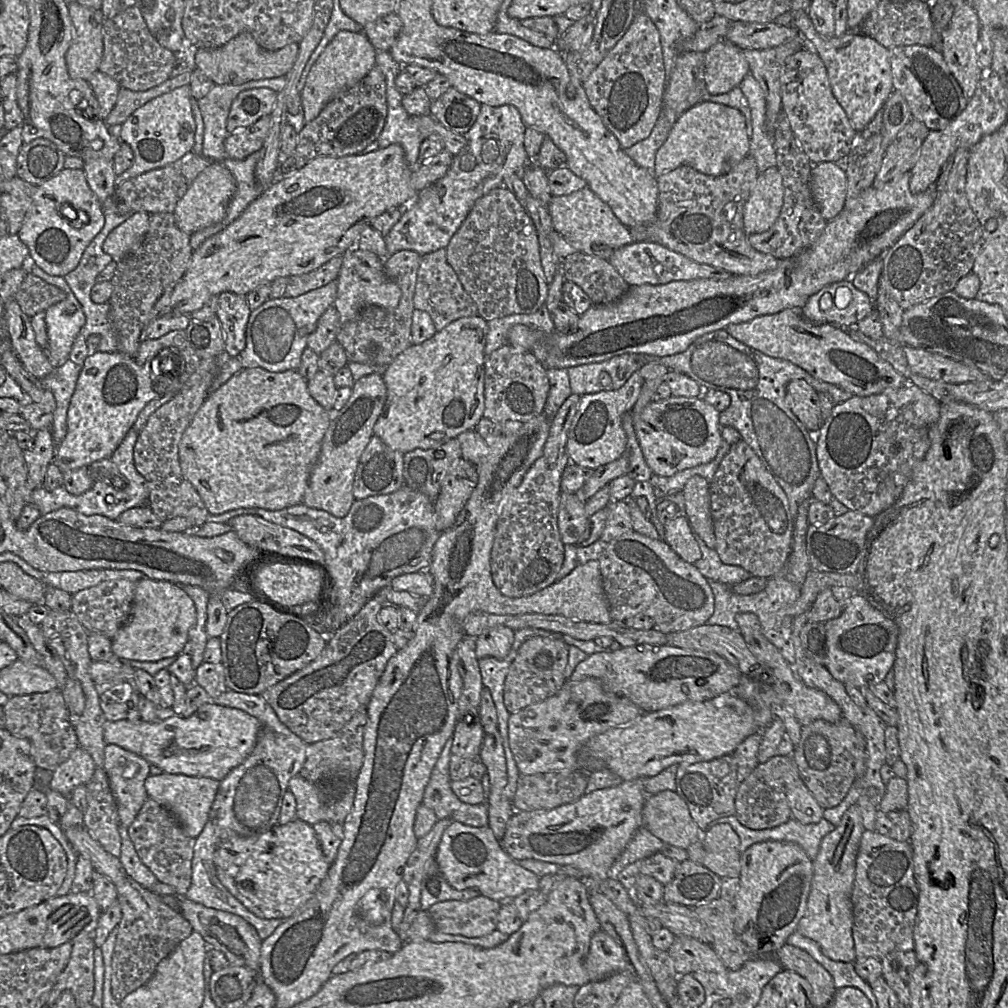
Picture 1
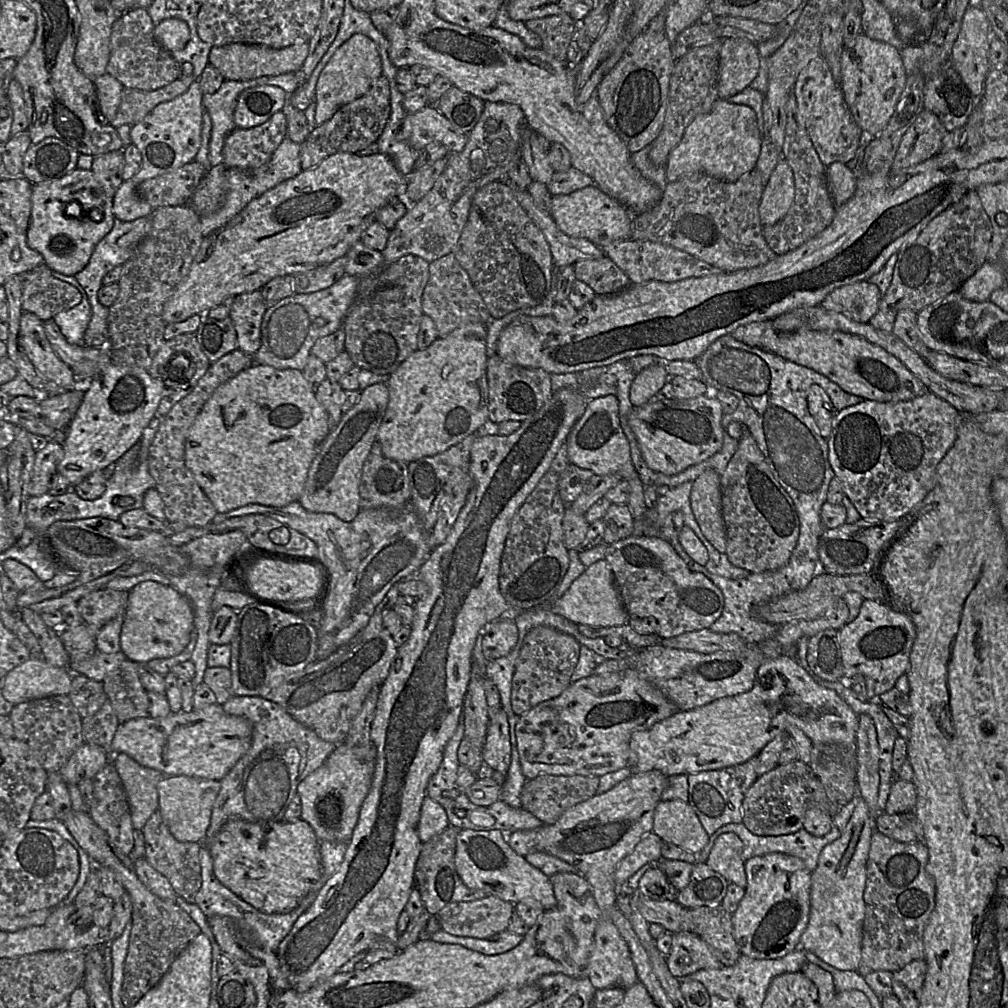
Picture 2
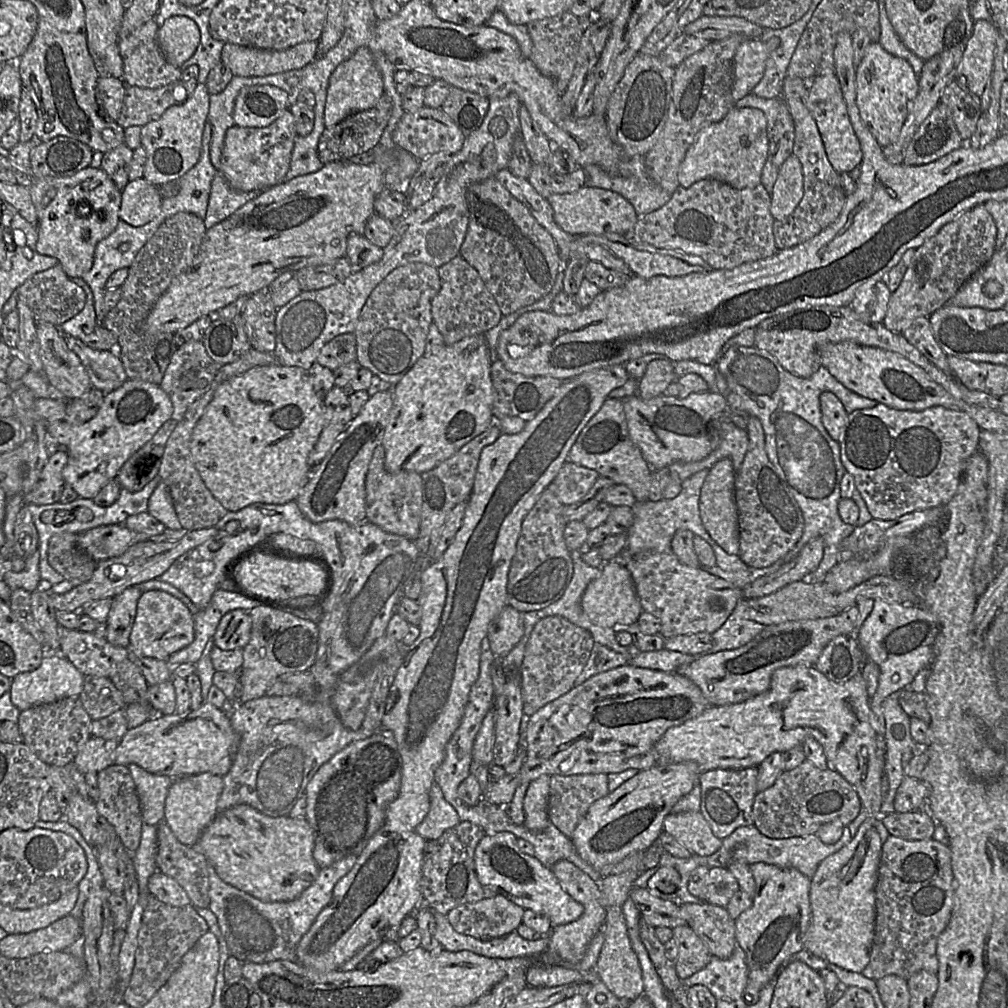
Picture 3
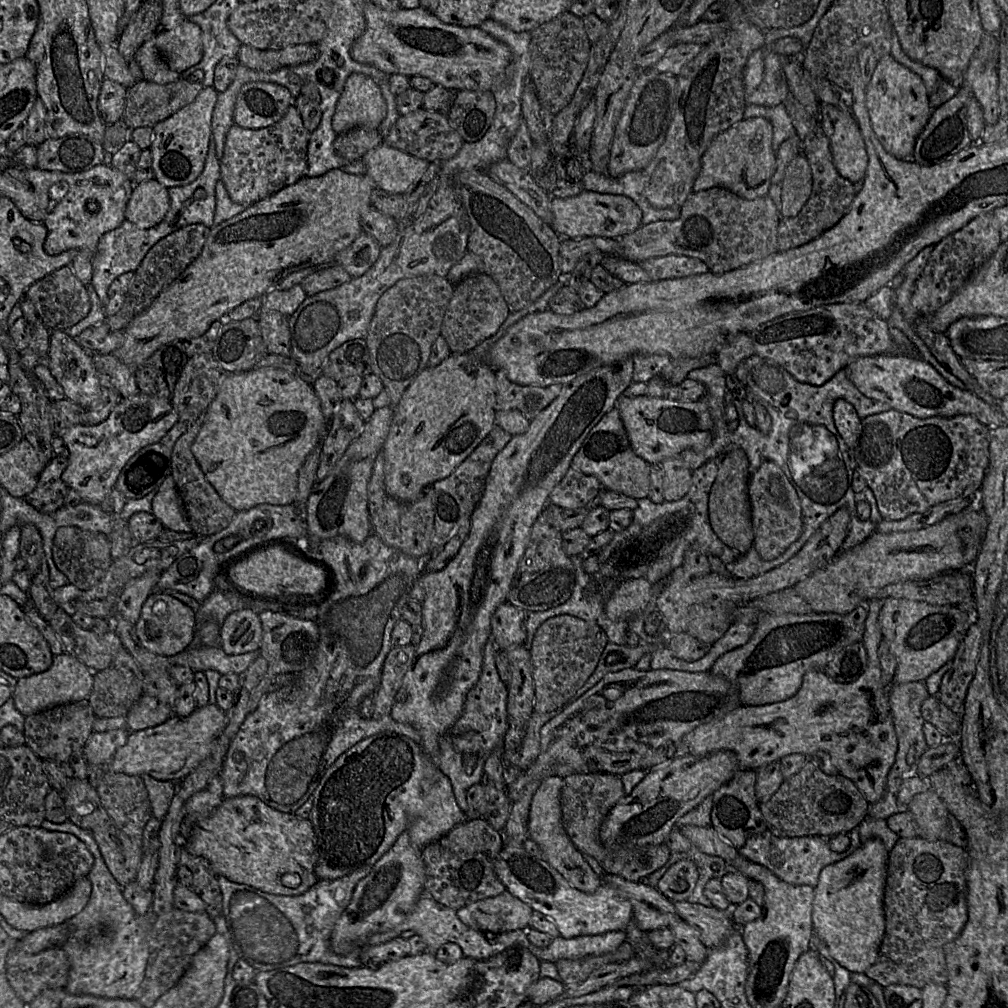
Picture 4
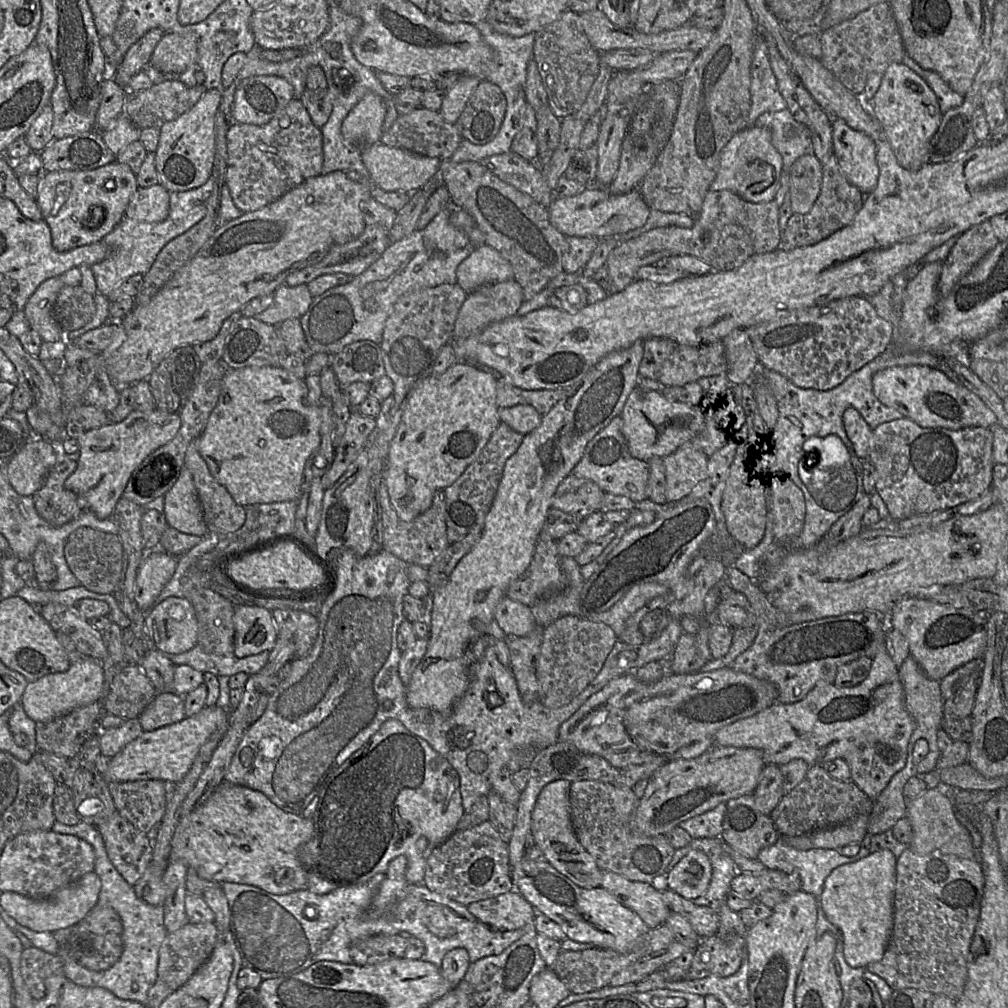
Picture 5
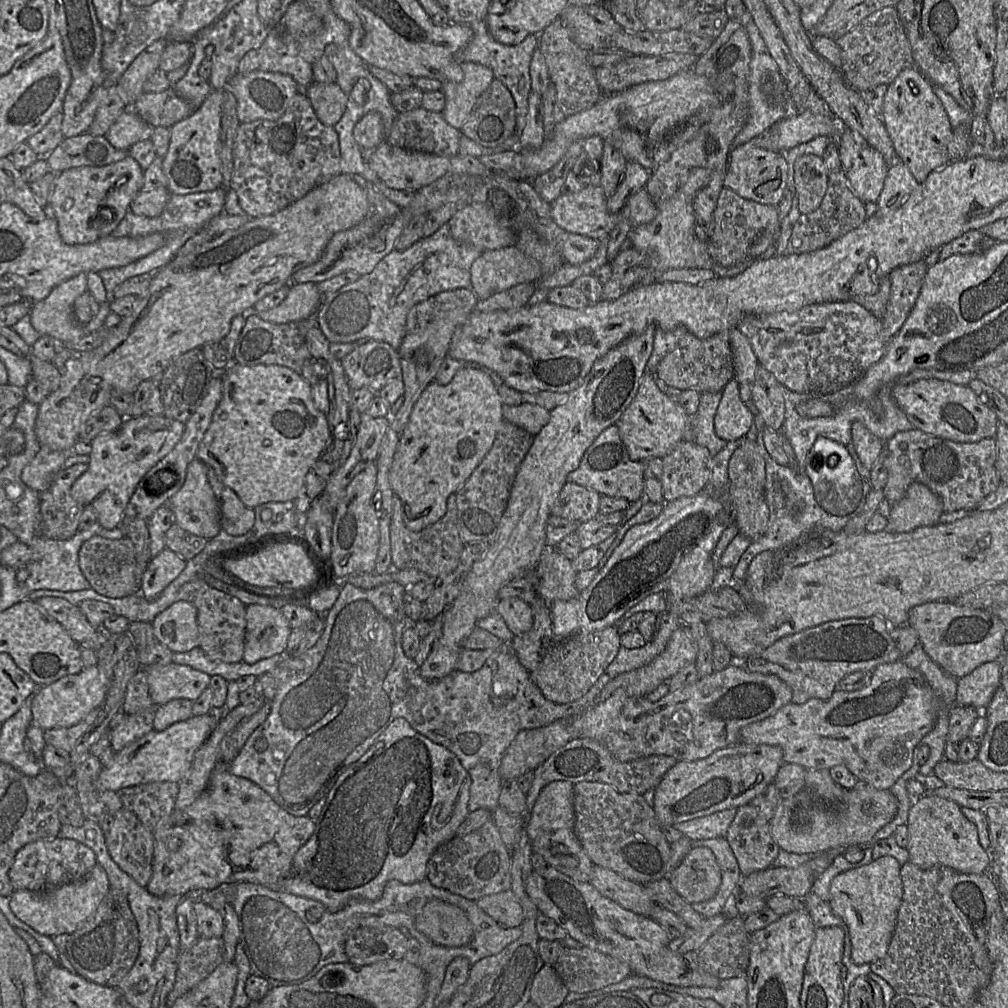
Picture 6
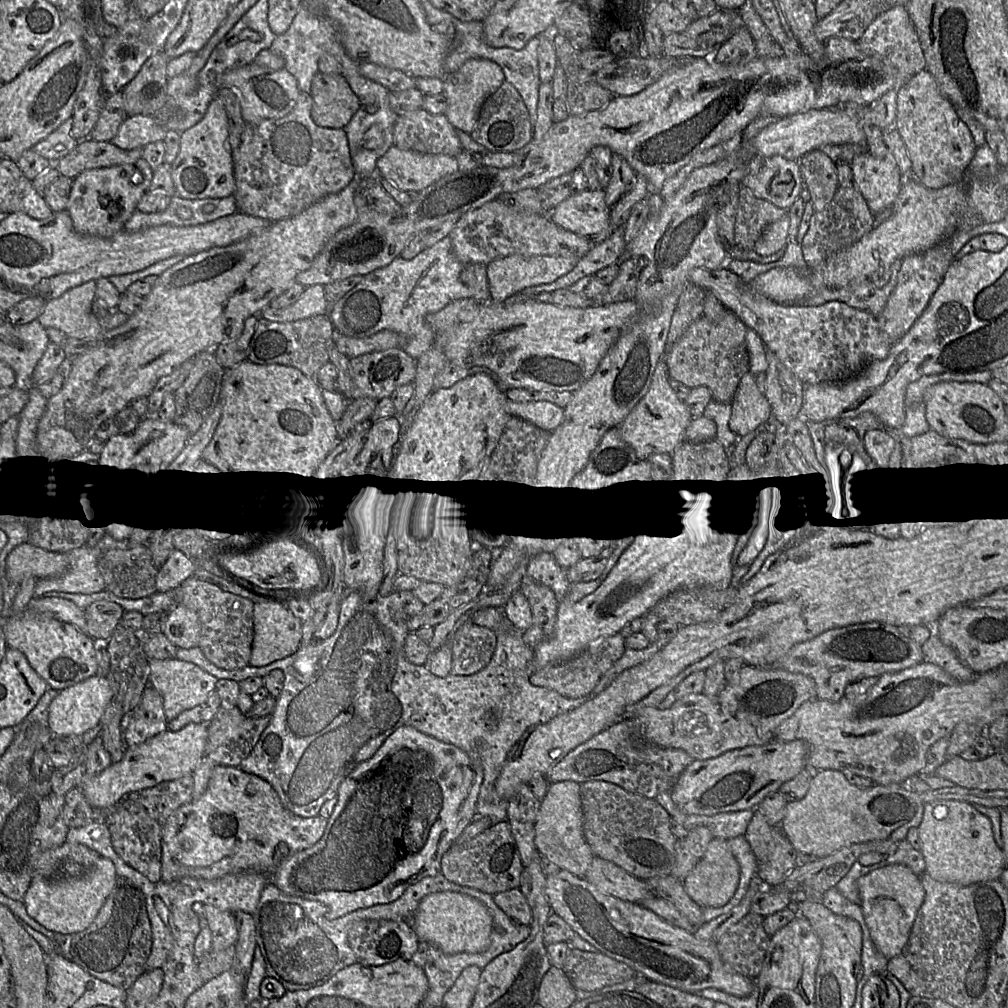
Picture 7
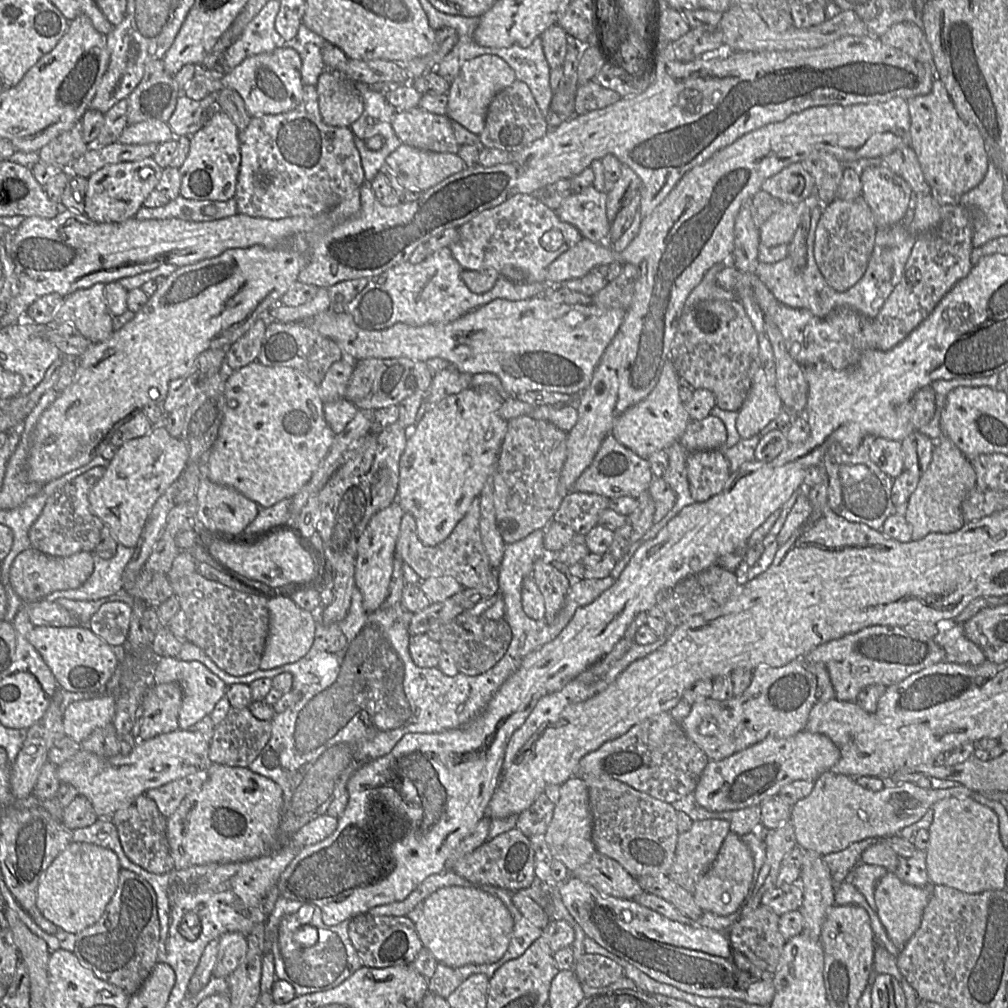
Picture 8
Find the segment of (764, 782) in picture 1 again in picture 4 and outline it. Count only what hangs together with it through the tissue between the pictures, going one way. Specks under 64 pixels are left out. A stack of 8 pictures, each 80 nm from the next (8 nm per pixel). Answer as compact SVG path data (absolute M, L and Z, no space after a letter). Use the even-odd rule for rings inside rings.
M809 759L801 770L784 779L776 793L766 802L759 803L768 831L778 837L821 836L830 838L848 833L868 815L869 802L848 778L827 775Z

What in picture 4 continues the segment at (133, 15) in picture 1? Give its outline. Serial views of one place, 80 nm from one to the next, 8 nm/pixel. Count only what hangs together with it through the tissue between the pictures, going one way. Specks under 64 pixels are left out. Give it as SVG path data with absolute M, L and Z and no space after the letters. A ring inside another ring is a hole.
M155 35L138 48L133 60L139 65L145 81L162 85L181 78L181 74L170 69L161 56L155 45Z

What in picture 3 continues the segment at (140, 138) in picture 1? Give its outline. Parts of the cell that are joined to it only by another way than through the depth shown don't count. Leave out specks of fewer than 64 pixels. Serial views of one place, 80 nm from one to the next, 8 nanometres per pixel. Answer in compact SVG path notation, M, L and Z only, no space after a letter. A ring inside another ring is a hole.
M197 83L192 96L181 105L169 107L162 116L141 127L141 145L146 152L143 178L157 187L181 178L198 162L202 135L208 118L210 93Z

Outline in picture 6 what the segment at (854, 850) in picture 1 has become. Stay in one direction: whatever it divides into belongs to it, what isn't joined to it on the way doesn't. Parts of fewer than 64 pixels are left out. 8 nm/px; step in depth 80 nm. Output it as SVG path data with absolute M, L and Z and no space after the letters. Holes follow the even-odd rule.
M883 856L869 864L844 871L830 884L829 904L846 926L854 964L870 964L883 958L895 930L903 896L901 865L892 856Z

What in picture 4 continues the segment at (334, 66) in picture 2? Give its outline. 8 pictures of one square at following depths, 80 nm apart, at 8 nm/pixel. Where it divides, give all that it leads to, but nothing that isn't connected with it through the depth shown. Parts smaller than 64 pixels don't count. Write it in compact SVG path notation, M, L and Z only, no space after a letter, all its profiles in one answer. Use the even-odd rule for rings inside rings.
M361 73L351 74L337 101L332 128L343 133L356 127L378 129L387 114L387 104L378 83Z

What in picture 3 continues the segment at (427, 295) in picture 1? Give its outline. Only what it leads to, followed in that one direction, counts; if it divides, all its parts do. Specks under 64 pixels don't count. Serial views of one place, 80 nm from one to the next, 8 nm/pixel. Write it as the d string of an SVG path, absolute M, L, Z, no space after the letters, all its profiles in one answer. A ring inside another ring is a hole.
M460 255L437 270L441 288L432 300L431 313L445 345L452 345L466 337L484 335L500 322L503 315L495 298L478 271Z

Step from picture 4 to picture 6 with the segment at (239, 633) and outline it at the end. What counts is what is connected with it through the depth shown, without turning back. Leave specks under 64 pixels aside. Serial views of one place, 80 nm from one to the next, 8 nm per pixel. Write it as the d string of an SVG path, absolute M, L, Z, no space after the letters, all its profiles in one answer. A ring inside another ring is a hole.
M246 605L246 622L243 661L253 664L286 651L292 629L280 609Z

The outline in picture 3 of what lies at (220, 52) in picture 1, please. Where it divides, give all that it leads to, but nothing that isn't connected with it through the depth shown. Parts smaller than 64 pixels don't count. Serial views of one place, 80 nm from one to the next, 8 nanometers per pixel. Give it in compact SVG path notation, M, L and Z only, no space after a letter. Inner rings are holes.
M302 42L284 50L266 50L236 44L225 44L221 52L221 61L226 64L234 76L260 77L301 69L318 57L318 43Z

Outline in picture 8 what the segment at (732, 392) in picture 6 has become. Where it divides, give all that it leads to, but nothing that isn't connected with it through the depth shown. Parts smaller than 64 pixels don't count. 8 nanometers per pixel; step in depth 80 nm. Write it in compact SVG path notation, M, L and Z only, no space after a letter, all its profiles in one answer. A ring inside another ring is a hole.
M760 367L756 371L744 403L738 410L736 428L742 439L758 434L784 408L775 382L770 381L765 374L769 369L771 368Z

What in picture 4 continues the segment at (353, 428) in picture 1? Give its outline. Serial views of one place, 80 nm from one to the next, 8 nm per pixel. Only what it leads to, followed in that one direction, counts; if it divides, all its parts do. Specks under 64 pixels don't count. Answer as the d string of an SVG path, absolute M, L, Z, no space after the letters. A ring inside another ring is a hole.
M391 406L375 409L373 414L365 421L361 435L356 438L346 449L329 474L313 487L307 500L305 523L309 537L321 540L337 536L345 537L353 542L362 543L371 534L371 523L368 510L368 483L372 474L374 461L380 451L383 451L393 417Z

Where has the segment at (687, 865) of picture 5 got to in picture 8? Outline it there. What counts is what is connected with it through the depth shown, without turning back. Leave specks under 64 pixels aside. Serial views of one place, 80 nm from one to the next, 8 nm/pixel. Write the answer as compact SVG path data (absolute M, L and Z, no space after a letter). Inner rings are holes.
M730 832L716 859L696 883L692 896L703 911L728 916L738 911L747 900L753 886L753 875L754 860L750 849L739 835Z

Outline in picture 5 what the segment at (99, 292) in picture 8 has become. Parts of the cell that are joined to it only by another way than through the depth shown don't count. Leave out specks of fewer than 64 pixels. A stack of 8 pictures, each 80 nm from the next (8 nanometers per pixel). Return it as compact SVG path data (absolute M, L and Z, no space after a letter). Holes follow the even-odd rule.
M78 267L44 281L27 300L23 311L31 327L44 342L53 343L66 338L65 332L53 316L53 307L60 290L65 286L77 286L81 283Z

